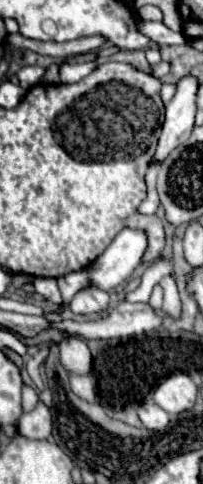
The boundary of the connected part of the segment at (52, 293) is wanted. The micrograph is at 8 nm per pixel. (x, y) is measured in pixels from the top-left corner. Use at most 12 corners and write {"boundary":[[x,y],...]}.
{"boundary":[[35,279],[35,291],[45,299],[61,299],[57,281]]}

